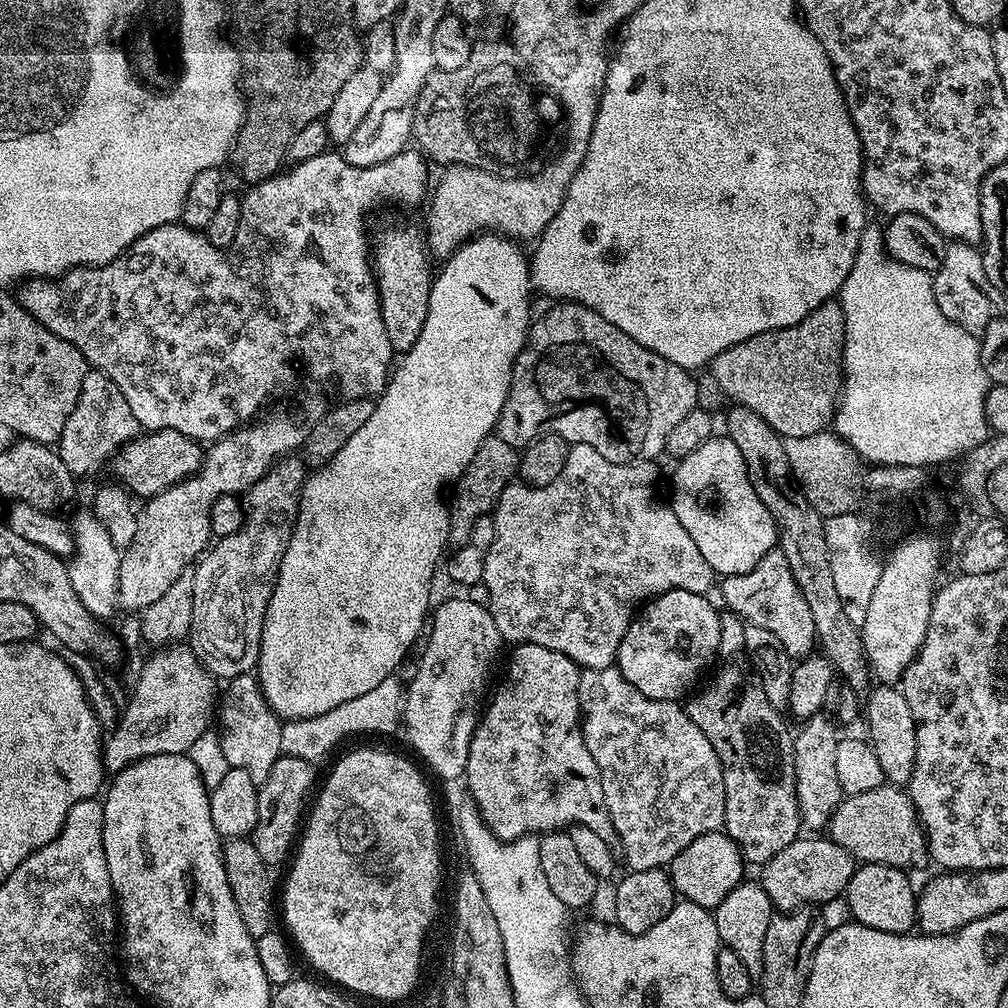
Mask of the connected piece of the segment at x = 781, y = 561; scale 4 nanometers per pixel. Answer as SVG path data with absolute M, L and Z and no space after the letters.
M779 550L768 552L762 562L747 574L723 577L719 581L718 592L719 588L721 598L728 603L725 604L727 611L735 612L749 624L770 630L770 634L782 642L788 656L803 658L813 655L817 647L814 614L810 614L810 606L806 606L806 598L802 598L802 590L798 582L794 582L794 574Z

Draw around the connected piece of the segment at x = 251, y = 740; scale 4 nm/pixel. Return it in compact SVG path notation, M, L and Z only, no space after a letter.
M255 675L235 676L227 681L218 700L218 735L230 768L246 770L257 786L266 782L274 762L282 755L282 721L266 702Z

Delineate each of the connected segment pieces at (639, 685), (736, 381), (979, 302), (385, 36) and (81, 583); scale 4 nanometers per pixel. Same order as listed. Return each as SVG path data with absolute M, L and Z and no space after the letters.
M670 590L647 601L639 609L622 638L615 663L630 686L646 694L646 698L655 700L679 701L689 691L687 688L703 674L704 667L712 659L717 659L720 650L720 612L708 599L707 595L690 594L690 590Z
M830 299L818 306L802 322L789 328L758 334L730 350L722 350L713 358L710 376L719 391L729 396L733 405L749 408L768 423L783 438L802 438L825 431L833 423L842 387L844 367L844 315L839 303Z
M948 244L946 258L942 258L942 266L933 275L932 289L938 302L938 310L942 310L942 314L946 314L950 322L973 334L983 333L992 320L1005 315L1005 293L1000 291L997 284L990 282L990 278L986 278L981 249L971 244Z
M385 22L367 29L362 40L363 52L364 61L361 64L359 61L351 69L348 80L342 86L342 90L338 90L338 98L334 98L334 106L330 106L326 117L327 139L331 143L333 140L337 144L336 146L347 144L354 134L354 130L358 130L358 126L362 126L362 118L366 118L366 114L370 114L370 106L374 106L374 102L378 102L378 94L382 94L385 80L388 79L389 72L396 66L396 39L392 33L392 24Z
M91 510L80 512L76 517L71 517L70 527L72 537L76 543L76 551L67 561L68 573L70 574L70 586L74 586L74 594L90 610L90 614L97 621L108 622L115 612L118 612L118 574L120 573L121 549L110 542L110 534L106 534L106 526L96 517Z

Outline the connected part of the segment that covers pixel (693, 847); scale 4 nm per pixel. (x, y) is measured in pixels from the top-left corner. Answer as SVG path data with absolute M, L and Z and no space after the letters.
M721 830L694 838L694 842L690 842L690 846L682 850L682 854L672 859L670 875L677 897L715 910L722 898L726 898L726 894L730 894L730 890L734 890L734 886L745 879L744 868L746 869L746 861L740 853L740 847L728 837L727 832Z

